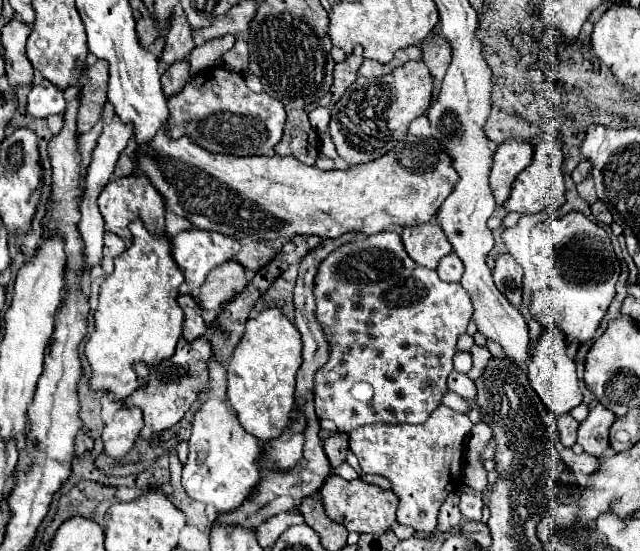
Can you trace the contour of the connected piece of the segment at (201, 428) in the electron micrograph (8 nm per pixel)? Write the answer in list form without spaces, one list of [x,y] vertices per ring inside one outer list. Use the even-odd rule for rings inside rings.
[[[209,359],[207,371],[211,395],[193,419],[189,439],[189,459],[183,467],[183,489],[193,499],[205,505],[213,505],[219,513],[225,513],[239,507],[241,501],[251,493],[253,485],[259,481],[257,457],[261,453],[261,447],[259,439],[247,433],[243,425],[239,425],[235,411],[229,407],[225,395],[227,389],[225,367],[219,361]]]

